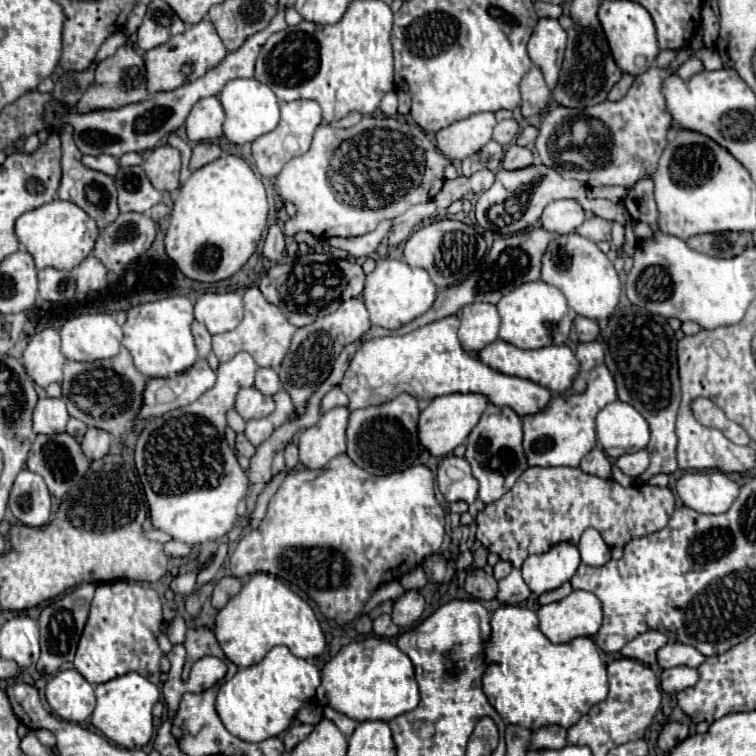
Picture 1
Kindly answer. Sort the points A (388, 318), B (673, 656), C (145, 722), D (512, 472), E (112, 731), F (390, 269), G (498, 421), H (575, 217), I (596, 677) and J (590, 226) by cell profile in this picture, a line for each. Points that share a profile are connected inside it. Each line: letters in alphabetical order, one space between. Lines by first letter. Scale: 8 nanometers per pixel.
A F
B
C E
D G
H
I
J

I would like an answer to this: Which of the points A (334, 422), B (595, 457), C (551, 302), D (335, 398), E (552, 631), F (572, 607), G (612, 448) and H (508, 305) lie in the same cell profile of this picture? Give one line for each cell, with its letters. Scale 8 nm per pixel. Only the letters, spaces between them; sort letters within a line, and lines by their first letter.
A
B
C H
D
E F
G

